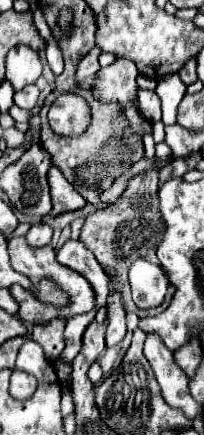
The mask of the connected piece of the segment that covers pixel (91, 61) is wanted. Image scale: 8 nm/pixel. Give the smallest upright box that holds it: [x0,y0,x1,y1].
[76,48,102,88]

